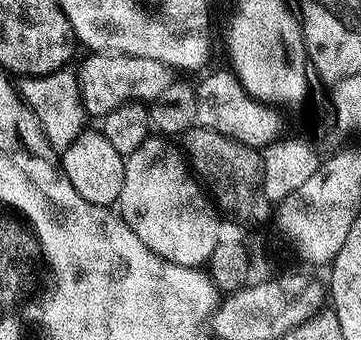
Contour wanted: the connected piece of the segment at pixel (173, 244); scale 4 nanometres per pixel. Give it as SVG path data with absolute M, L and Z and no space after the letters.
M152 134L146 142L142 142L142 146L138 146L138 150L134 150L134 154L126 157L118 212L128 223L130 230L134 230L134 234L138 234L138 238L142 238L142 242L146 242L150 250L154 250L154 254L178 266L200 268L207 265L210 254L214 254L214 246L218 246L218 226L222 220L209 193L194 175L187 155L172 144L175 143L171 139Z

